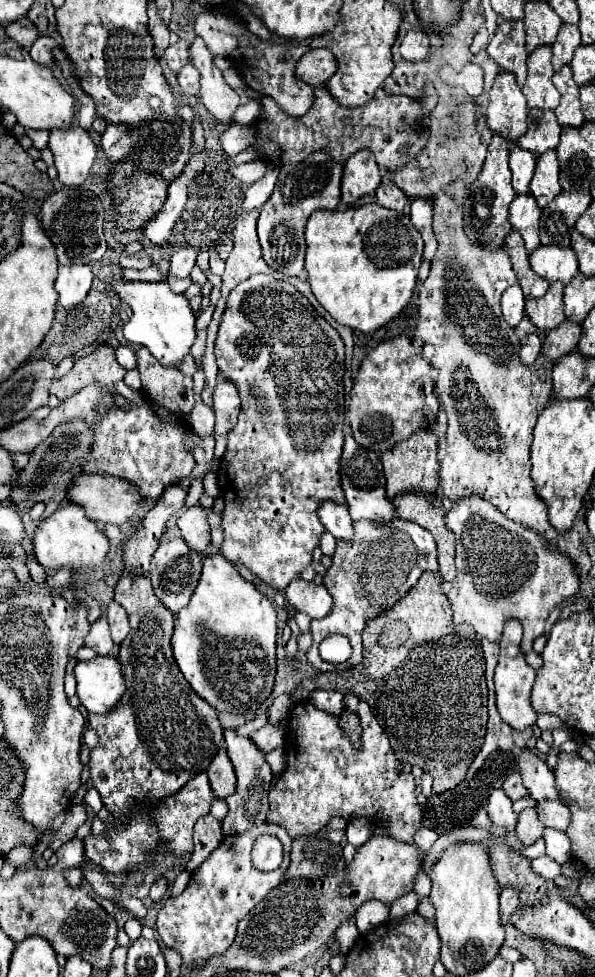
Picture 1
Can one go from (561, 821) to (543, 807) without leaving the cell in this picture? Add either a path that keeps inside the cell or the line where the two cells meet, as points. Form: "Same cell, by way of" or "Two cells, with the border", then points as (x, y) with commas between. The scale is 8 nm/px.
Same cell, by way of (552, 814)

